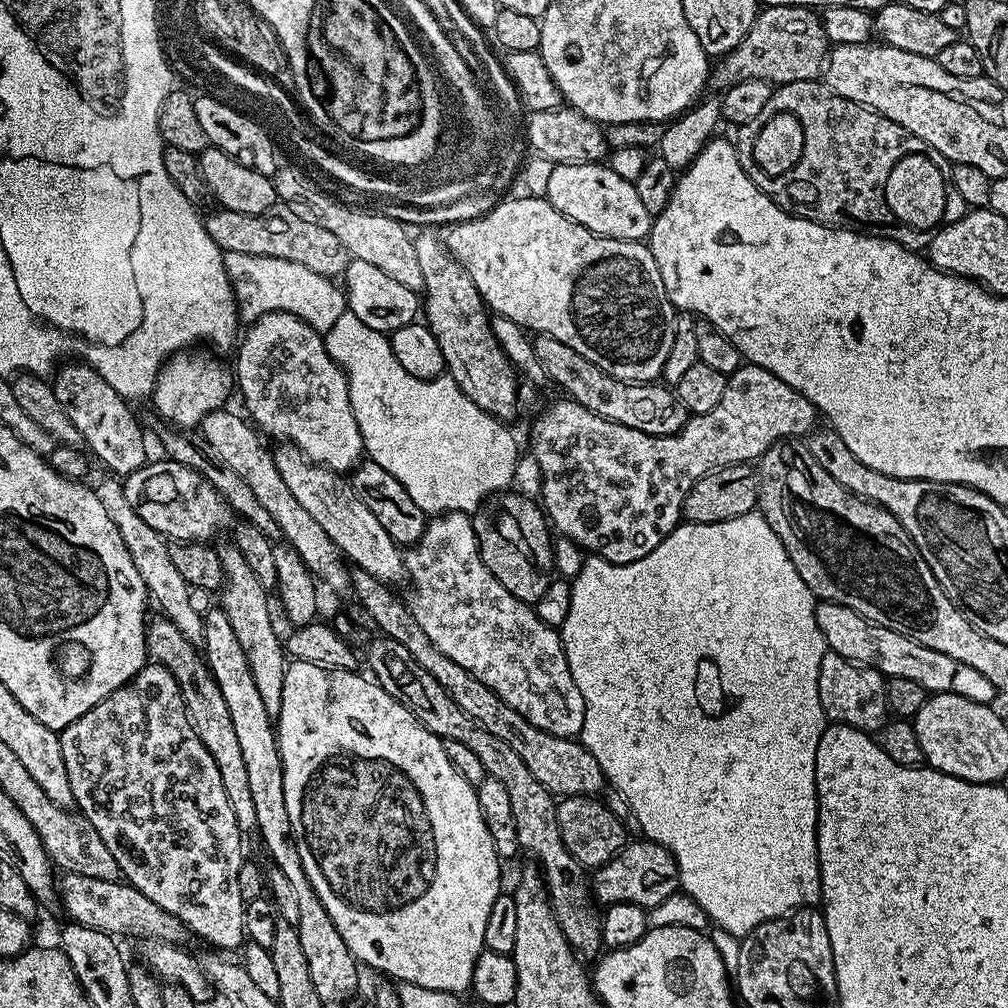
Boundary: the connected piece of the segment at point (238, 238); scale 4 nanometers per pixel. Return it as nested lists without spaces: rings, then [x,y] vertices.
[[[277,206],[262,214],[238,214],[238,210],[221,207],[217,207],[215,211],[207,213],[209,216],[206,216],[204,225],[210,238],[214,238],[223,253],[238,251],[240,254],[288,259],[306,266],[314,274],[329,278],[343,277],[348,268],[350,257],[342,242],[338,242],[338,238],[334,238],[330,230],[295,207]]]

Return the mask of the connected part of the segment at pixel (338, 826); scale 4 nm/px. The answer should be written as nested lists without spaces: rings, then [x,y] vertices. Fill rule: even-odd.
[[[292,660],[284,669],[282,706],[280,707],[280,713],[274,718],[274,727],[276,729],[278,750],[282,758],[282,790],[286,794],[286,814],[290,814],[290,826],[292,827],[292,833],[296,835],[298,858],[302,860],[302,870],[306,870],[306,878],[310,878],[310,886],[314,890],[314,894],[318,894],[322,906],[326,906],[326,914],[330,914],[330,922],[334,922],[334,926],[338,928],[338,934],[342,936],[342,942],[346,942],[350,954],[355,956],[365,969],[368,967],[373,968],[376,972],[385,972],[386,975],[393,976],[393,981],[401,984],[426,986],[430,990],[464,994],[464,991],[467,993],[471,989],[474,966],[478,962],[480,953],[485,951],[484,935],[486,934],[486,918],[490,915],[490,906],[494,906],[496,899],[502,895],[502,888],[500,888],[502,861],[499,854],[494,850],[494,838],[490,838],[490,830],[484,821],[484,815],[476,797],[475,787],[470,782],[466,782],[466,778],[462,778],[462,774],[458,774],[458,770],[454,770],[454,766],[444,749],[444,741],[430,730],[426,730],[426,726],[422,726],[422,722],[418,722],[418,718],[405,704],[390,698],[390,694],[386,694],[386,690],[382,690],[382,686],[376,683],[375,679],[369,678],[367,675],[364,675],[365,677],[360,675],[359,671],[347,672],[341,668],[323,668],[314,662],[302,662],[301,660]]]

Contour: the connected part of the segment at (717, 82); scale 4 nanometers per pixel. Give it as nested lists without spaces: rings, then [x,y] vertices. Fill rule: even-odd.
[[[798,6],[765,7],[734,50],[711,65],[707,87],[727,90],[738,82],[766,80],[773,86],[815,80],[823,73],[830,51],[824,21],[813,9]]]

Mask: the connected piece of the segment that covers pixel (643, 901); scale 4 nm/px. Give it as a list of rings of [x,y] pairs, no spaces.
[[[647,838],[641,841],[641,844],[625,843],[617,856],[613,856],[612,859],[595,869],[590,883],[595,899],[601,905],[630,902],[649,910],[678,892],[680,875],[670,850],[666,850],[660,844],[655,844]]]

